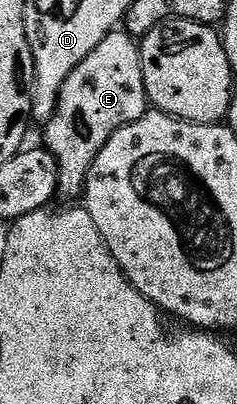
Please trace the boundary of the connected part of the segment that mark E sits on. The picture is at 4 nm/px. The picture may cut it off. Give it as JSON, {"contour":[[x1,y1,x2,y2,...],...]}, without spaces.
{"contour":[[114,32,106,36,67,76,59,92,57,107,48,122,44,123,44,149,51,152,59,168,59,190,62,195,73,198,85,189,91,164,99,152,127,124,139,120,150,105,145,95,141,48,138,39,128,32]]}

